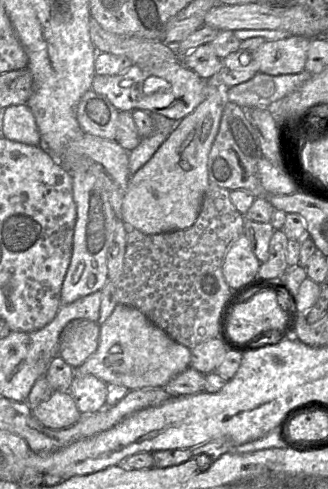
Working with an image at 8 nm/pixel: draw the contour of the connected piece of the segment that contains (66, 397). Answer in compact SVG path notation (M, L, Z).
M53 391L47 401L31 409L34 417L51 429L68 428L82 418L69 391Z

